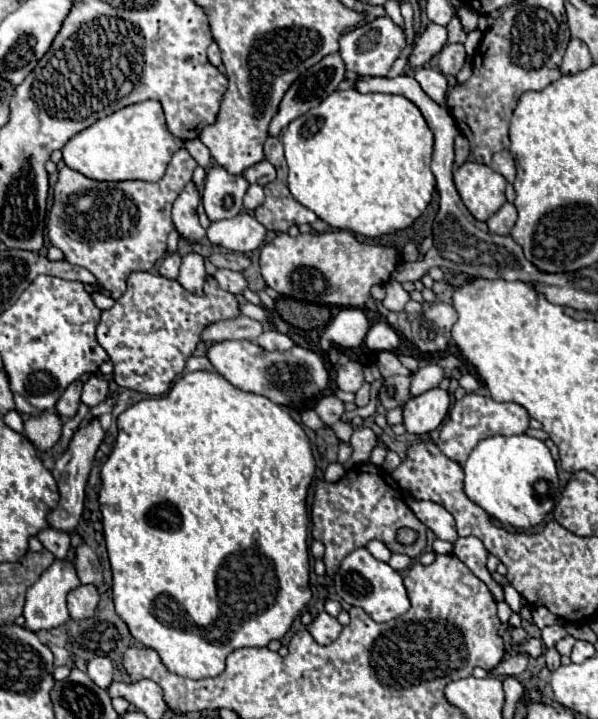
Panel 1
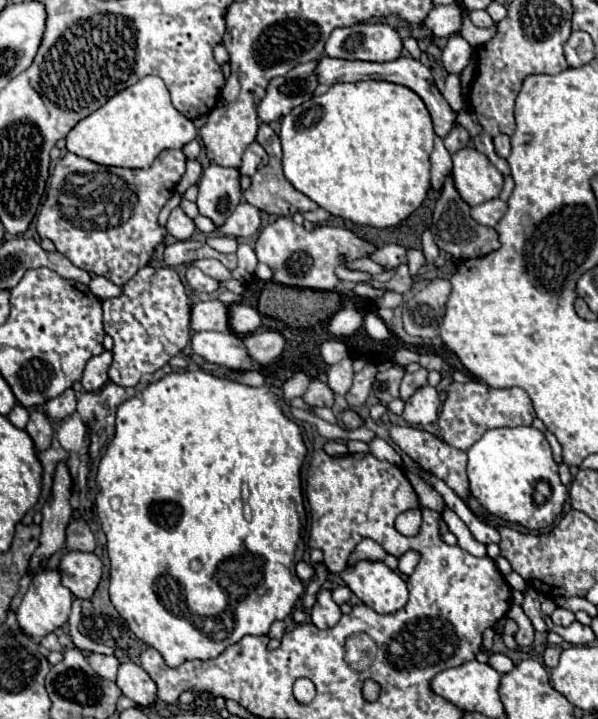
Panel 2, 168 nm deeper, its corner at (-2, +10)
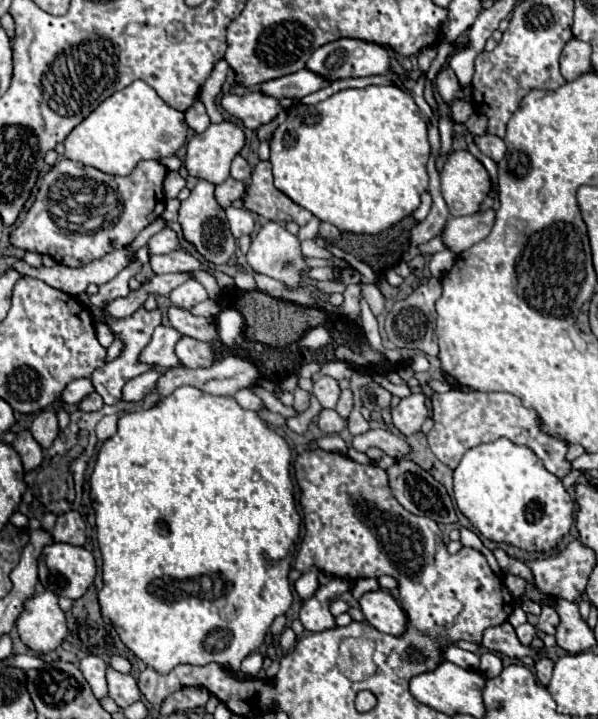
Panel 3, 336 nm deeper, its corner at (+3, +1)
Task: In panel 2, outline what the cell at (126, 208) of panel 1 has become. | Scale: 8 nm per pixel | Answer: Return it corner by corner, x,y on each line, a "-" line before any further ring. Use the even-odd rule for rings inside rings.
165,149
165,151
159,153
159,157
153,161
153,165
151,165
149,169
121,169
121,167
105,167
105,165
93,163
93,161
89,161
89,159
85,159
85,157
75,155
75,153
65,153
65,155
59,159
59,163
55,165
55,169
53,169
51,183
49,183
49,191
47,191
47,199
45,199
45,203
43,203
43,207
41,207
41,211
39,211
39,215
37,215
37,233
39,233
39,237
41,237
41,239
51,239
51,241
55,243
57,251
63,253
73,265
77,265
77,267
81,267
81,269
85,269
85,271
89,271
89,273
103,275
103,277
111,279
111,281
117,283
117,285
125,285
125,283
137,273
137,269
141,269
141,267
145,267
145,265
149,263
149,259
151,259
155,247
157,247
157,245
163,241
163,237
165,237
165,229
157,225
157,215
159,215
161,207
163,207
163,205
169,201
169,197
173,195
173,189
175,189
177,181
179,181
181,175
185,173
185,161
187,161
187,159
185,159
183,151
179,151
179,149

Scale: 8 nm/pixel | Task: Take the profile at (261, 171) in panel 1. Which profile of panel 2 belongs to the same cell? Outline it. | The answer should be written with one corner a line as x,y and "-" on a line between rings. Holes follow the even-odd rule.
251,143
243,153
243,163
239,167
241,175
255,175
255,171
267,163
267,153
259,143

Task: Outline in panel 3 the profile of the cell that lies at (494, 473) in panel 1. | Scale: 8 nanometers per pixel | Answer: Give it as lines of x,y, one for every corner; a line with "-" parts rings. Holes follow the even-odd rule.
498,438
470,448
454,470
454,498
460,512
492,542
508,542
528,552
548,552
570,530
574,502
560,478
548,472
528,446

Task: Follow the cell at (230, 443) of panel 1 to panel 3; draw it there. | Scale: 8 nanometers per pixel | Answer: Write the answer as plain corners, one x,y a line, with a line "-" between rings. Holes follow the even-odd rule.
180,386
170,396
164,396
154,408
128,412
118,420
118,432
114,438
102,444
94,472
90,476
90,496
93,498
92,506
96,514
98,546
104,558
104,588
98,592
98,602
103,620
115,628
120,640
140,660
144,660
146,666
152,666
160,674
168,674
178,664
206,666
210,662
218,662
238,672
240,662
264,644
274,618
282,616
290,608
290,582
288,578
280,576
280,570
290,570
284,562
288,562
290,548
298,538
300,522
292,496
294,486
290,480
290,460
292,452
286,440
270,430
254,410
242,408
234,400
234,396
212,396
194,386
-
170,580
184,584
188,582
188,588
170,588

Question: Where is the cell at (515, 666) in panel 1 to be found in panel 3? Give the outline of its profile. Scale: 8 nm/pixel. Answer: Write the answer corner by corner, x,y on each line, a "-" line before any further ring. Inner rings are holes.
526,622
526,624
522,624
522,626
516,628
516,636
518,636
518,640
520,640
524,646
530,646
534,636
536,636
536,630
534,630
534,626
530,626
530,624

